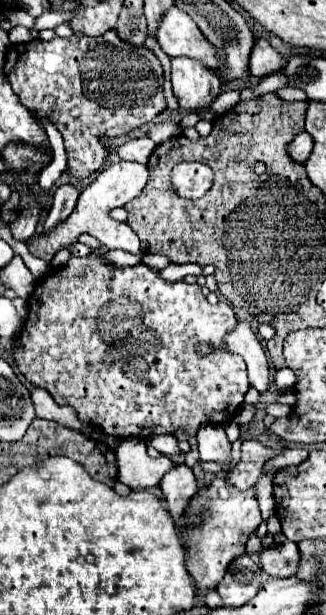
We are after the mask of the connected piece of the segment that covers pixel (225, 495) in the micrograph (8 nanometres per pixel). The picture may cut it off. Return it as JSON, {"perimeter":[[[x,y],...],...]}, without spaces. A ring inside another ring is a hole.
{"perimeter":[[[212,479],[208,487],[200,489],[194,499],[190,499],[184,511],[186,533],[182,535],[182,545],[186,549],[186,571],[194,579],[198,595],[204,597],[210,589],[218,587],[218,583],[226,575],[228,565],[236,557],[246,553],[246,541],[260,523],[262,517],[254,489],[242,493],[228,485],[224,479]]]}

